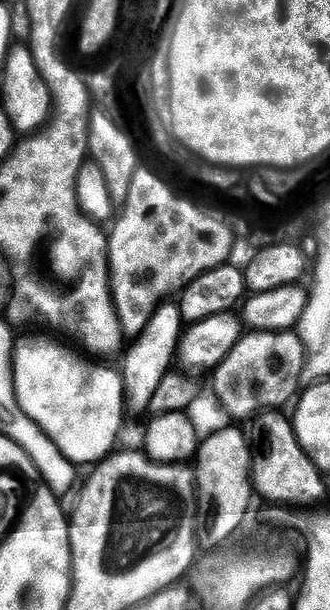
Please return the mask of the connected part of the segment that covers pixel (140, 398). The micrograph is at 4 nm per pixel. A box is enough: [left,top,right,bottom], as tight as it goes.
[120,302,184,414]

